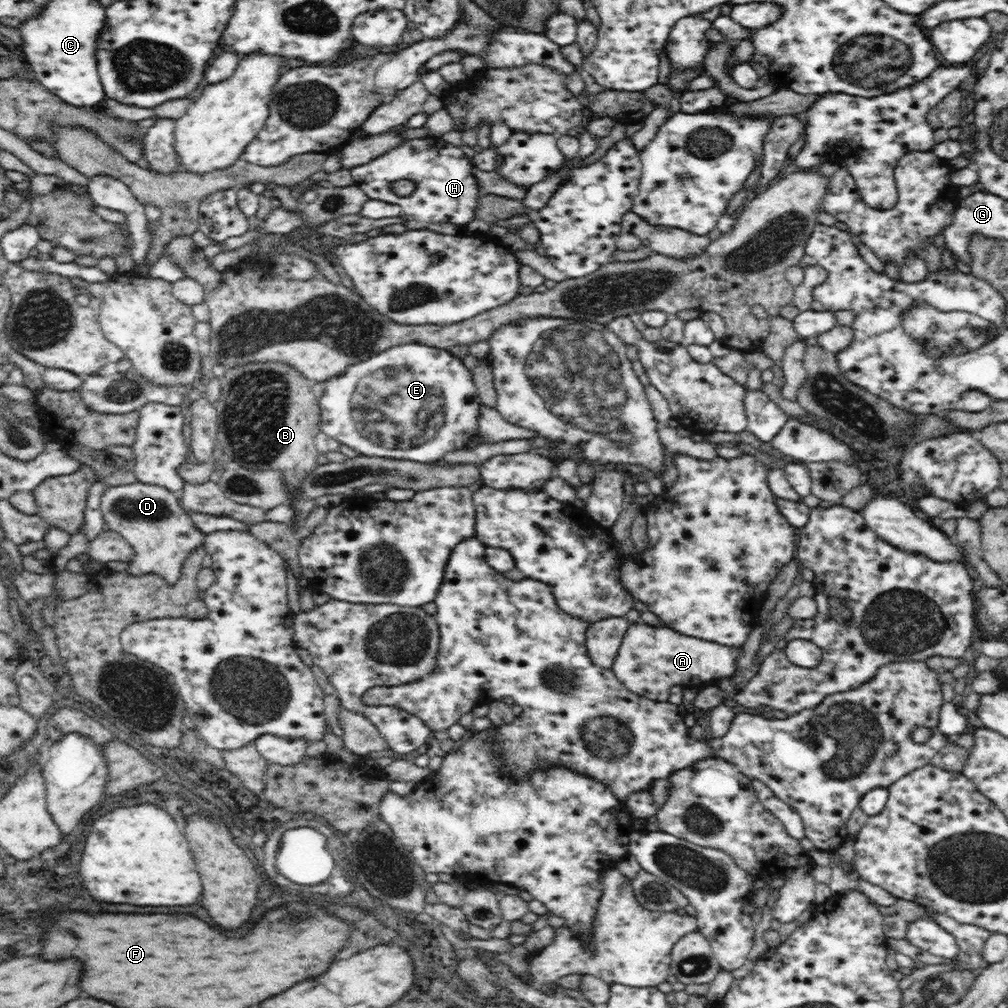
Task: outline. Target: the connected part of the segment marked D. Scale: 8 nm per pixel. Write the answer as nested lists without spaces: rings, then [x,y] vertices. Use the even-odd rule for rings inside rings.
[[[144,483],[110,486],[100,498],[100,511],[109,530],[119,532],[135,550],[135,561],[124,570],[140,576],[154,573],[172,586],[180,578],[188,554],[203,544],[205,534],[181,507],[179,499],[168,489]]]

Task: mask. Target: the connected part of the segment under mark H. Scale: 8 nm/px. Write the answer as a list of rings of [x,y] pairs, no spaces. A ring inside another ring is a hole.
[[[444,140],[406,141],[362,165],[349,171],[354,186],[360,188],[372,200],[402,207],[403,214],[408,218],[426,224],[450,222],[458,226],[467,225],[475,218],[477,200],[483,192],[478,187],[476,177],[472,175],[470,160],[459,147]],[[398,180],[413,182],[416,190],[408,196],[396,195],[391,186]]]

